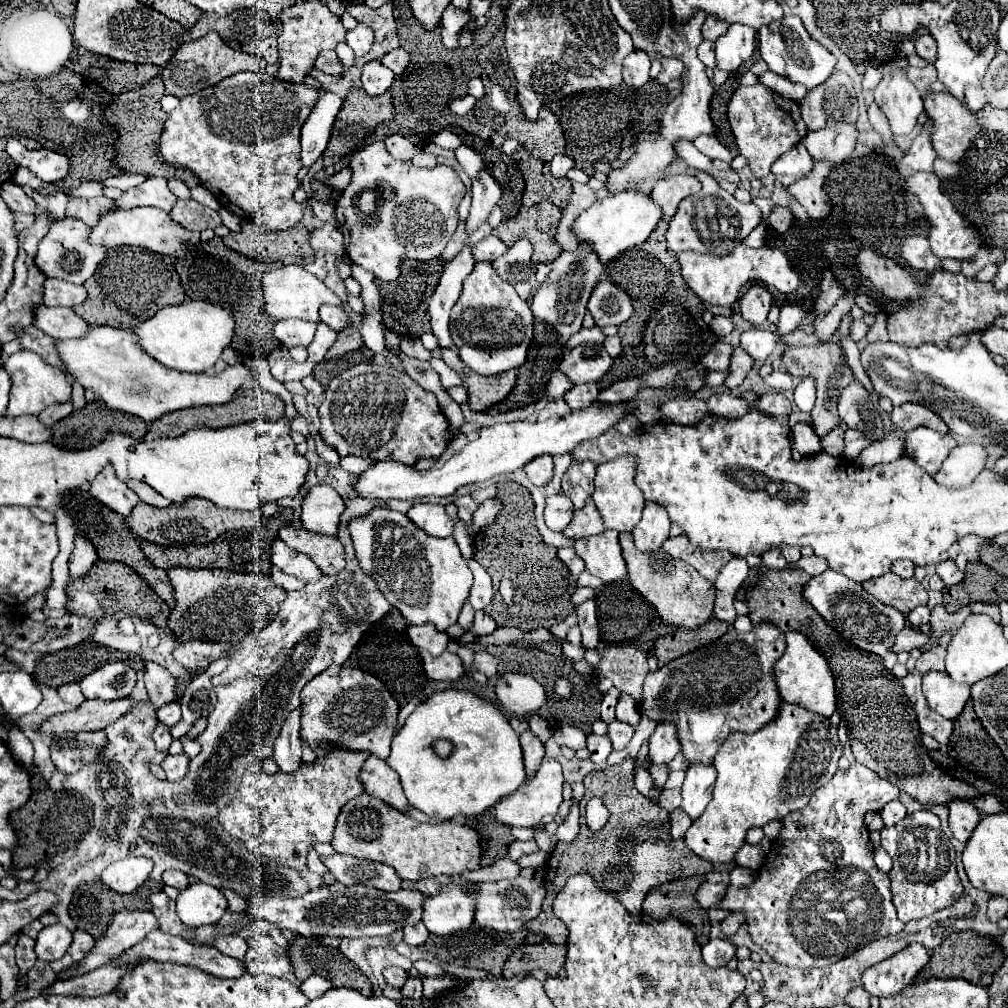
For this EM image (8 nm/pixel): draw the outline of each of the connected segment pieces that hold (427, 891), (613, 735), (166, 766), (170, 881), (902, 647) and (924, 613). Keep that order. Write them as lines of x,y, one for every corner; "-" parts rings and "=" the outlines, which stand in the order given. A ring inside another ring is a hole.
438,875
438,877
430,877
430,879
422,879
422,881
402,881
402,887
404,889
418,889
424,895
436,895
450,881
452,881
452,877
=
614,721
612,725
608,725
608,733
606,735
612,741
612,749
614,751
620,751
620,749
624,749
630,743
630,739
634,735
634,729
630,725
624,725
620,721
=
182,753
182,755
166,755
160,765
162,765
162,769
166,771
168,781
180,781
180,779
186,775
188,761
190,761
190,759
188,759
184,753
=
164,871
164,875
162,875
162,879
164,879
164,883
166,885
172,885
172,887
176,887
176,889
184,889
184,887
188,887
190,883
188,883
188,877
182,873
182,871
=
906,625
906,629
902,629
902,633
896,635
896,641
894,641
892,651
894,651
894,653
900,653
900,651
924,649
924,647
928,647
928,645
932,643
932,639
936,641
936,637
932,637
930,633
914,631
910,625
=
916,607
910,615
908,615
908,621
912,623
912,627
920,627
924,623
930,621
930,609
928,607

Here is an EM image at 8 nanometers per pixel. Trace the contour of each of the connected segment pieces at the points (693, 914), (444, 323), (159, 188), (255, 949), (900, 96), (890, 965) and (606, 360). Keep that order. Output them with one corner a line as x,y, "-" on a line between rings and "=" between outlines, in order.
686,877
650,889
644,899
642,911
654,919
666,919
670,915
676,917
682,925
692,927
700,945
706,945
710,933
708,911
702,909
694,899
694,891
702,881
704,877
=
464,245
456,257
444,263
444,271
440,275
438,287
428,303
428,313
432,317
432,333
438,337
440,347
452,347
452,337
448,333
448,315
452,305
456,303
464,279
474,269
472,245
=
150,177
150,179
146,179
142,185
124,191
122,197
116,199
114,207
108,209
108,211
104,211
104,213
100,213
100,217
108,215
108,213
112,213
112,211
132,209
132,207
138,207
138,205
152,205
152,207
160,207
160,209
170,211
174,203
176,203
176,197
174,197
174,195
170,193
170,189
166,187
166,181
164,181
164,179
=
254,935
248,941
248,953
244,957
244,963
250,973
260,971
264,965
266,975
284,977
284,973
290,969
290,959
286,955
286,949
278,947
270,935
=
902,71
892,77
884,77
874,89
874,99
880,111
888,117
894,135
908,135
914,129
918,115
924,111
918,89
=
908,945
900,953
868,967
862,975
862,985
870,995
890,997
900,993
930,961
924,945
=
578,345
564,353
560,371
572,383
596,383
612,365
612,357
600,345

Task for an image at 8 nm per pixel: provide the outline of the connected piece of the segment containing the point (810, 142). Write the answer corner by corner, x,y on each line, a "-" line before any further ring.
844,123
820,131
808,131
802,143
816,163
826,161
832,167
836,167
852,155
856,137
858,137
858,129
850,123

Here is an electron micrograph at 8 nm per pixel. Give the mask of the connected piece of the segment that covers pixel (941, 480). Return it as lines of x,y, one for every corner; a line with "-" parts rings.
958,445
950,451
940,471
934,475
934,481
942,487
966,487
984,469
984,461
986,451
982,445

